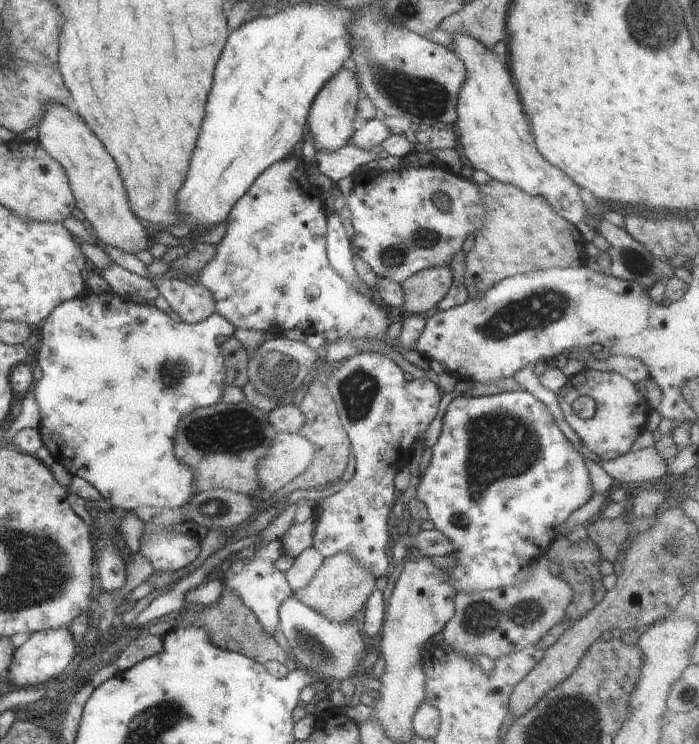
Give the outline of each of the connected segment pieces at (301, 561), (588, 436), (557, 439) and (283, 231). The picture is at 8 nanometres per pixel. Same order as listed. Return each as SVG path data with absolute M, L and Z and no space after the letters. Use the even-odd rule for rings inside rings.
M314 545L304 549L296 558L292 566L285 571L284 576L292 592L305 587L317 573L323 563L323 556Z
M586 369L570 378L557 393L558 404L570 428L578 434L581 442L602 461L614 460L626 454L633 442L642 434L650 407L635 384L616 371L594 371ZM578 396L591 396L597 404L593 417L582 419L574 413L570 404Z
M520 389L511 393L477 397L459 395L454 398L443 416L438 441L431 449L432 456L428 464L429 467L425 469L424 476L418 479L416 498L426 505L426 510L429 512L428 518L432 520L434 528L444 534L446 538L449 538L453 544L454 550L450 555L456 558L456 565L445 570L445 579L452 585L456 594L517 587L528 580L535 565L543 557L546 550L557 542L554 532L556 526L562 524L574 510L584 506L594 495L582 454L576 451L576 448L562 433L548 407L526 390Z
M297 157L286 158L270 165L268 169L260 173L260 176L254 181L246 194L234 203L232 210L229 212L227 219L227 228L220 243L215 245L216 254L214 258L201 270L199 274L199 281L211 293L215 300L215 312L230 321L235 328L252 329L256 332L272 332L275 336L284 330L294 330L294 328L301 328L306 335L322 333L324 335L328 330L337 330L340 339L360 341L361 339L370 339L374 341L384 341L386 345L393 347L398 346L397 339L390 339L388 334L388 327L391 324L389 316L390 311L384 304L377 299L371 301L365 294L359 293L341 274L338 274L331 266L327 257L325 247L325 232L327 229L327 217L322 212L322 205L326 203L326 192L310 183L308 173L306 173L308 165L306 162Z

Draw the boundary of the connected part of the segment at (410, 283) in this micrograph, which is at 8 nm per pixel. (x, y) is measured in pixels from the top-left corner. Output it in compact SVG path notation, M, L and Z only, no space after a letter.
M449 266L422 269L409 276L402 284L403 312L428 315L436 309L452 284Z

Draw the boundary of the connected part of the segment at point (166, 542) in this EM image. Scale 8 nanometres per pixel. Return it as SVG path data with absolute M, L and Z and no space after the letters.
M193 532L188 535L182 533L149 533L144 539L140 540L140 553L150 560L155 571L178 572L185 569L186 566L192 566L192 562L198 558L200 554L200 541L197 534Z

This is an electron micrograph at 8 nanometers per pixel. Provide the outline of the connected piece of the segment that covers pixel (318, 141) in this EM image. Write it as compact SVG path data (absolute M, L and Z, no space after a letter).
M340 67L338 72L318 91L312 102L309 117L307 118L307 131L312 134L317 148L332 151L348 144L351 134L354 132L354 116L356 114L356 103L362 92L359 88L355 72Z

